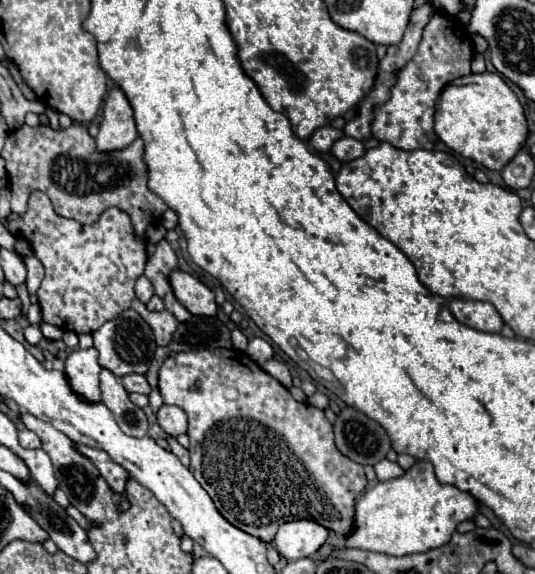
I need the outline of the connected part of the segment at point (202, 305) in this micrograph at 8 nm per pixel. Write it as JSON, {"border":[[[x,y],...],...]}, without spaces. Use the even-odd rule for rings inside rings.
{"border":[[[173,270],[169,274],[169,284],[173,288],[175,298],[195,316],[215,316],[217,304],[215,294],[201,284],[197,278],[193,278],[187,272]]]}

